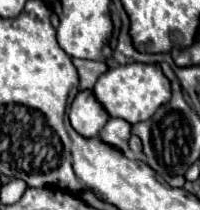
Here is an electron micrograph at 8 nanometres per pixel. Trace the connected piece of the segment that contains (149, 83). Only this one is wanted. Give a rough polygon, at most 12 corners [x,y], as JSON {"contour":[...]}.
{"contour":[[127,64],[99,76],[93,94],[133,126],[171,98],[155,66]]}

